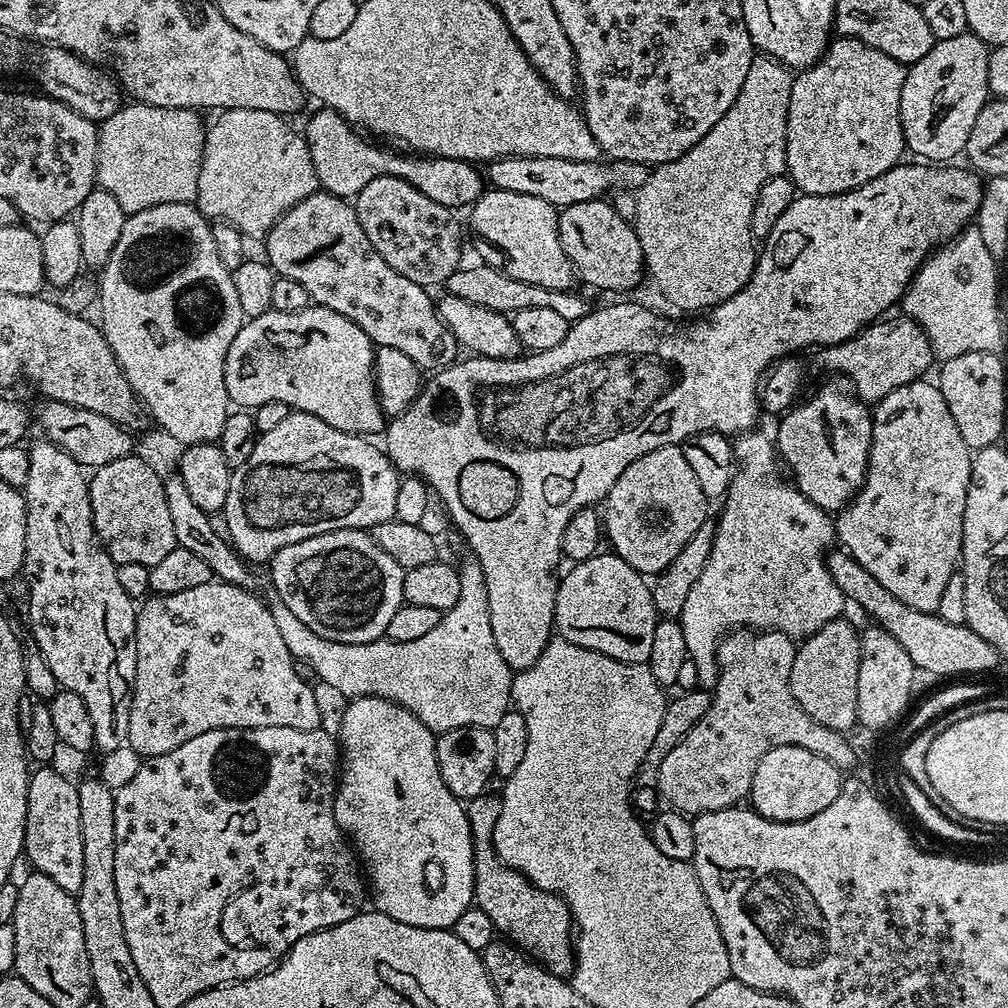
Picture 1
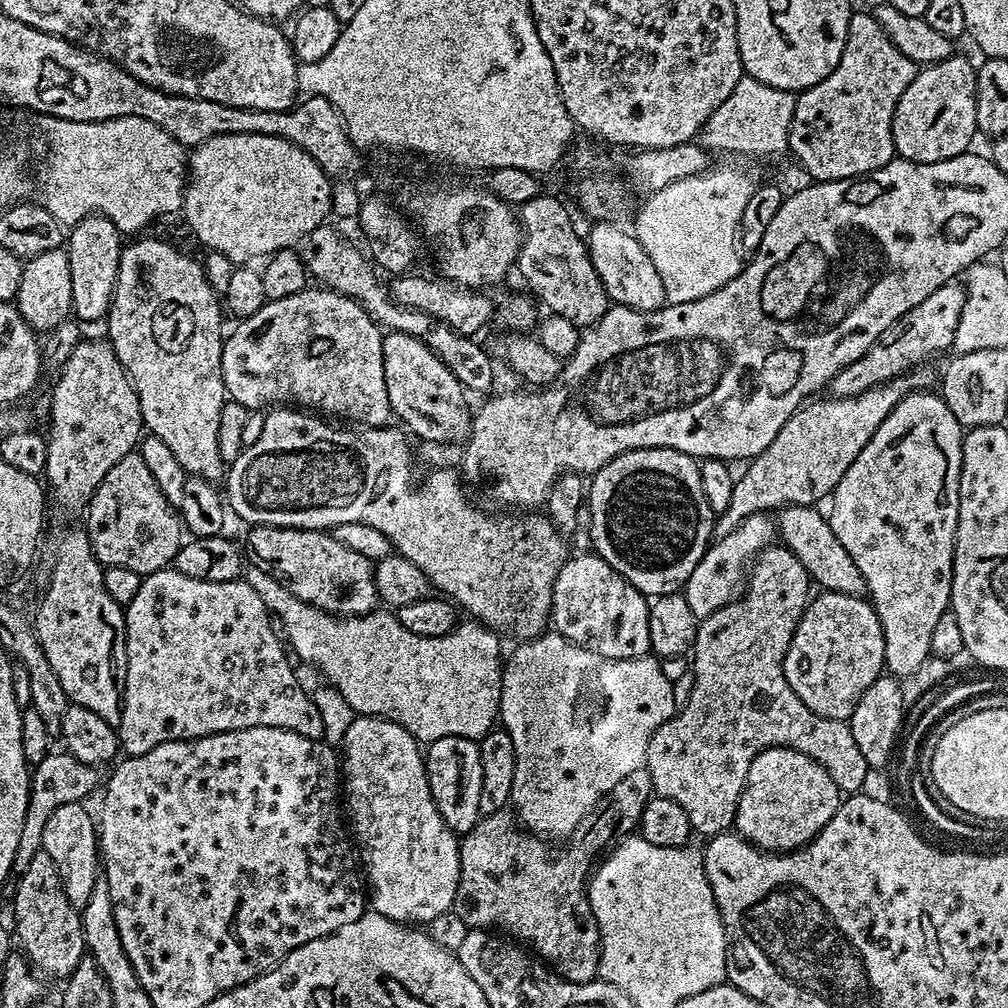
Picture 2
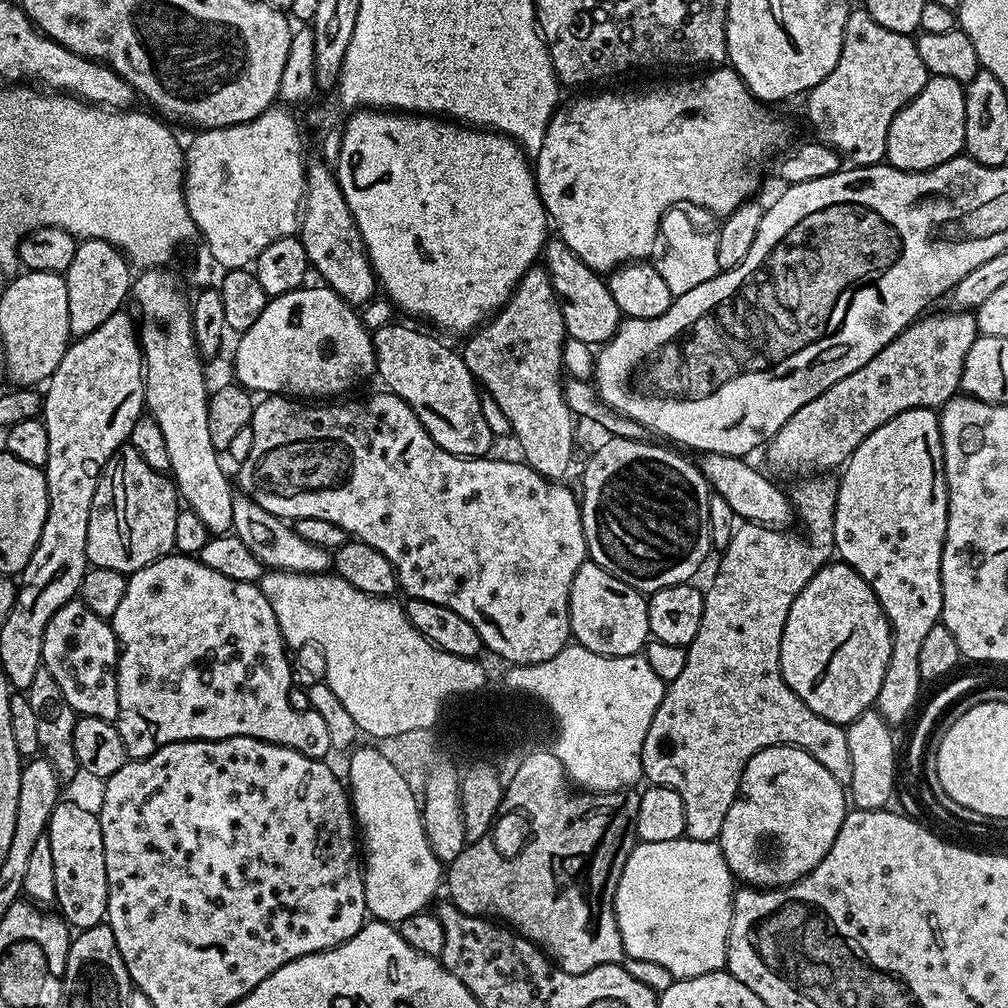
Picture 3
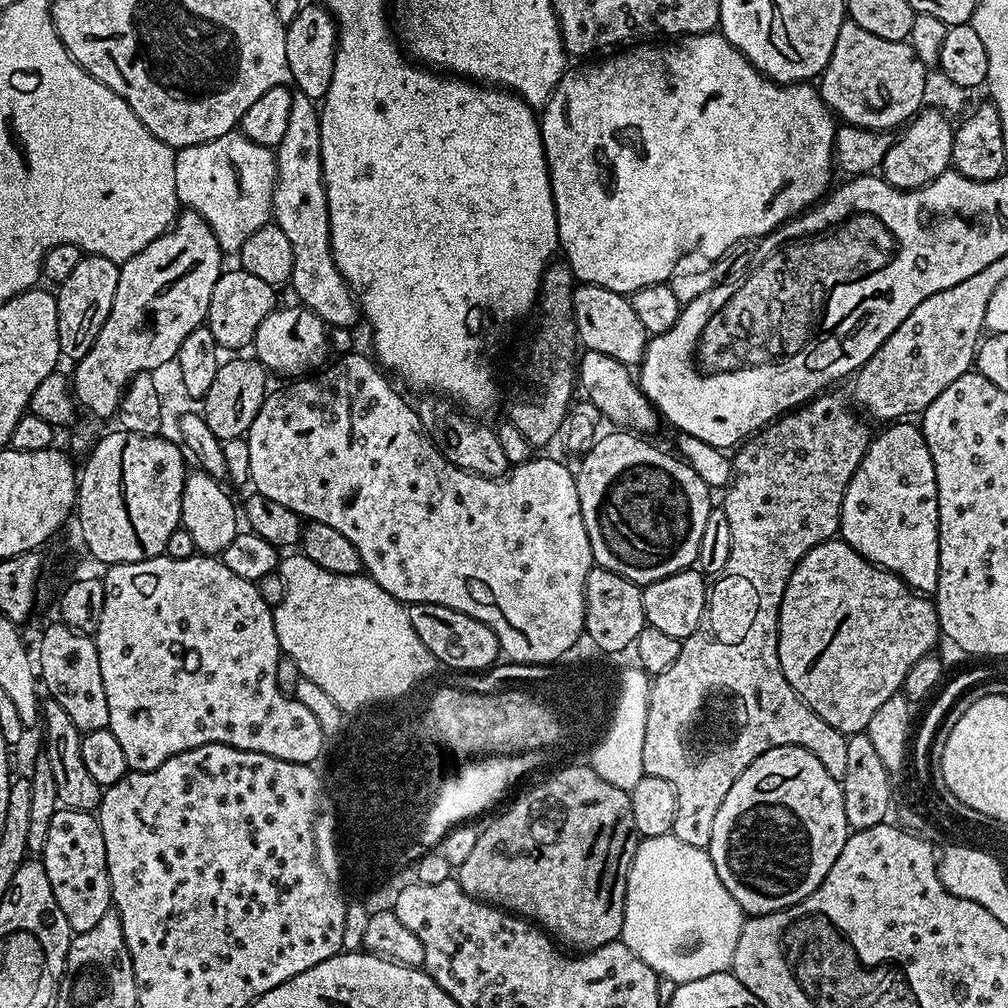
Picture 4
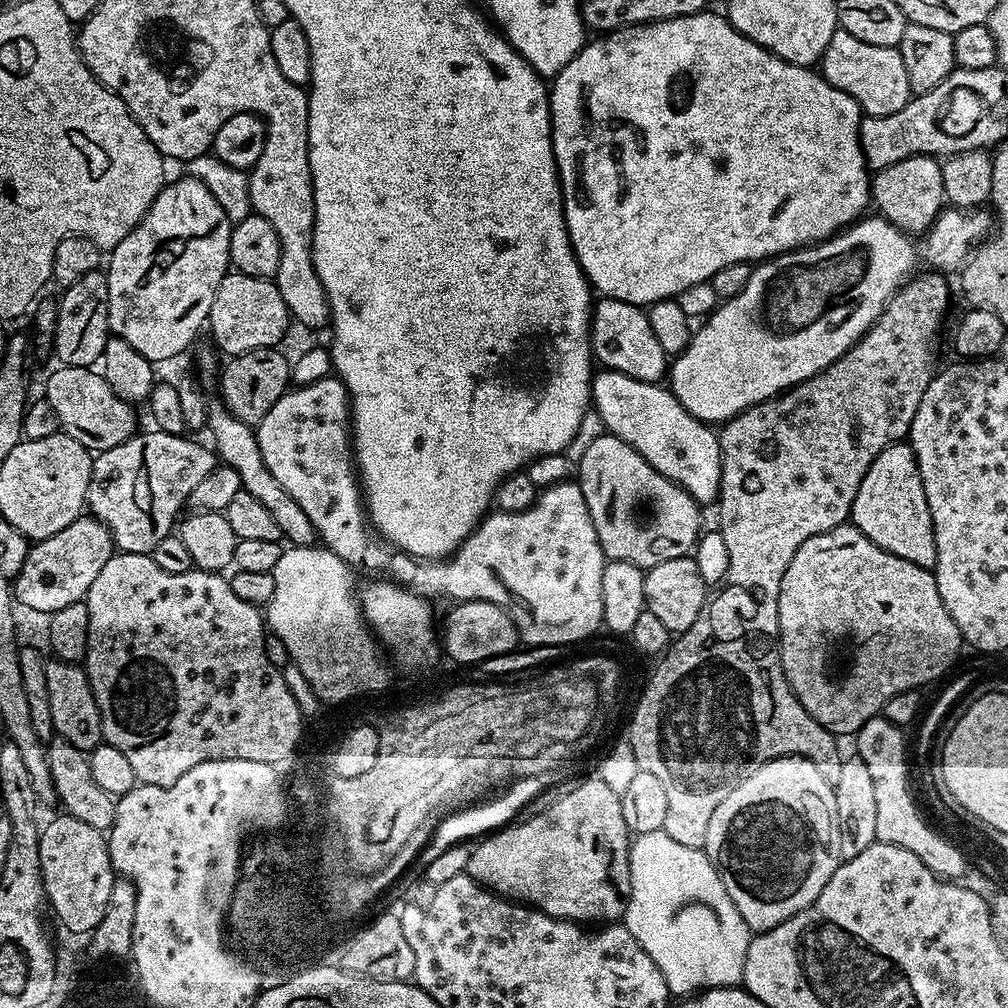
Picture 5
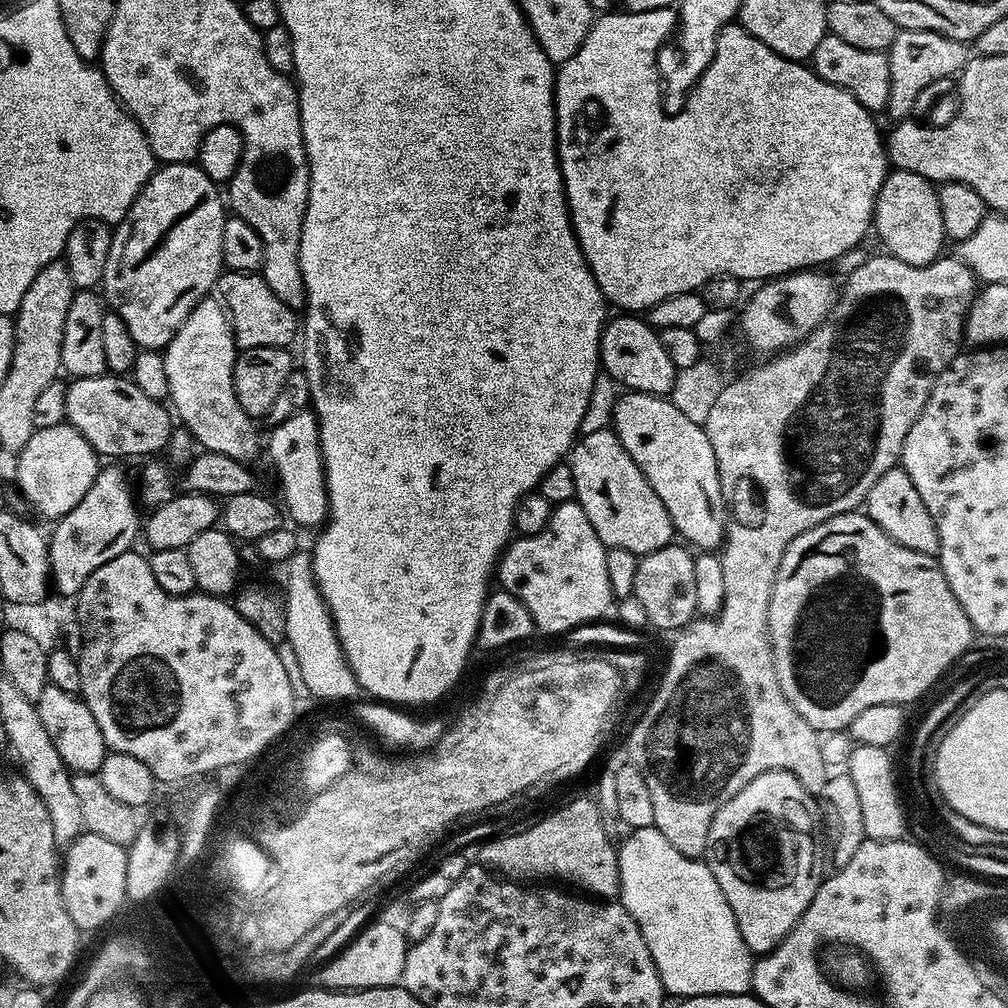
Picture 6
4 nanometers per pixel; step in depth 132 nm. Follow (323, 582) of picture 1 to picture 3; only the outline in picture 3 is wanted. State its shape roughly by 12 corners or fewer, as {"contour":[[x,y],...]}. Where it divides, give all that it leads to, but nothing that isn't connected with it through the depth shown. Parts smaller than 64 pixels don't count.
{"contour":[[234,495],[231,531],[265,569],[323,572],[330,552]]}

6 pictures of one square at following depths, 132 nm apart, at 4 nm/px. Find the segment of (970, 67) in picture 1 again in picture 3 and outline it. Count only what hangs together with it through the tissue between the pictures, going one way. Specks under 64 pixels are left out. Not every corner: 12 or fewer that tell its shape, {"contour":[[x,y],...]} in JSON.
{"contour":[[929,76],[890,122],[887,164],[925,172],[964,152],[966,98]]}

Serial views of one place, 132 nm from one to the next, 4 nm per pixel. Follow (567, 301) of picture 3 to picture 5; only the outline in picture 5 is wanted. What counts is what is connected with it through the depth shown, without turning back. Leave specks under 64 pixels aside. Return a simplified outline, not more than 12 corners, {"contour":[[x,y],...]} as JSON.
{"contour":[[597,299],[592,355],[605,369],[661,383],[670,358],[643,307]]}

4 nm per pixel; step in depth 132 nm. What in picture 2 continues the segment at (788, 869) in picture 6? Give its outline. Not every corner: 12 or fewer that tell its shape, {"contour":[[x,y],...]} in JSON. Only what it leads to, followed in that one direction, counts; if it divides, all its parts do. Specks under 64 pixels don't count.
{"contour":[[792,748],[754,758],[735,831],[792,852],[834,818],[842,793]]}

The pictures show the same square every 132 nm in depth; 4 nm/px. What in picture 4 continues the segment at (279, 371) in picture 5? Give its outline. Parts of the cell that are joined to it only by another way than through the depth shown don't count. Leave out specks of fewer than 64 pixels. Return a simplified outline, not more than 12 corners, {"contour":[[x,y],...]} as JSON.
{"contour":[[258,359],[224,360],[202,398],[220,441],[244,436],[270,391]]}

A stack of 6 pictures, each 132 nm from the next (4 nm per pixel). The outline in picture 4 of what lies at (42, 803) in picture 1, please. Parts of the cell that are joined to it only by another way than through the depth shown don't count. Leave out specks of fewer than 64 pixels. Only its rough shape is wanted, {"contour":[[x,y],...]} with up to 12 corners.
{"contour":[[60,808],[42,859],[73,933],[113,907],[91,812]]}

